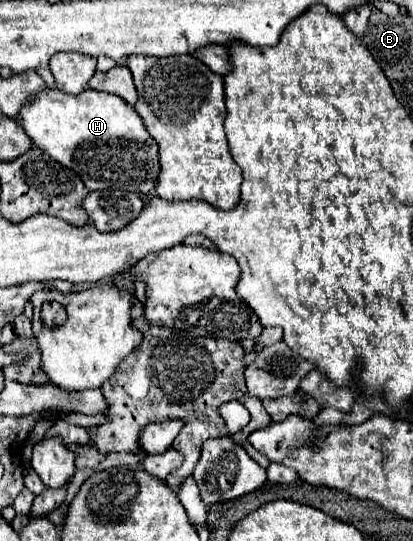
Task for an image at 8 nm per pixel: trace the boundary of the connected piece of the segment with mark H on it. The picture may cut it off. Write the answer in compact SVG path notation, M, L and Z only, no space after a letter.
M44 88L20 108L22 128L34 146L44 150L62 166L78 172L86 188L120 188L150 194L156 186L160 162L158 146L146 132L142 118L122 98L86 88L78 96L66 96L58 88Z

